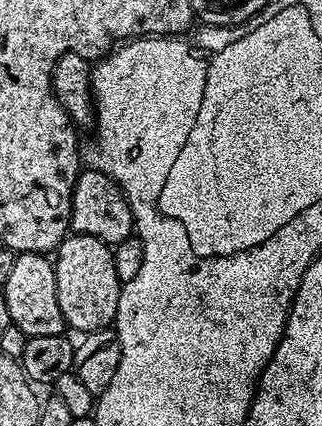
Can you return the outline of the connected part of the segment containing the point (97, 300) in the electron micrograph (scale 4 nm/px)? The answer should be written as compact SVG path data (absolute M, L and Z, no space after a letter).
M70 234L55 250L55 282L59 294L59 310L66 325L77 334L108 328L117 319L122 282L115 274L113 250L99 238Z

